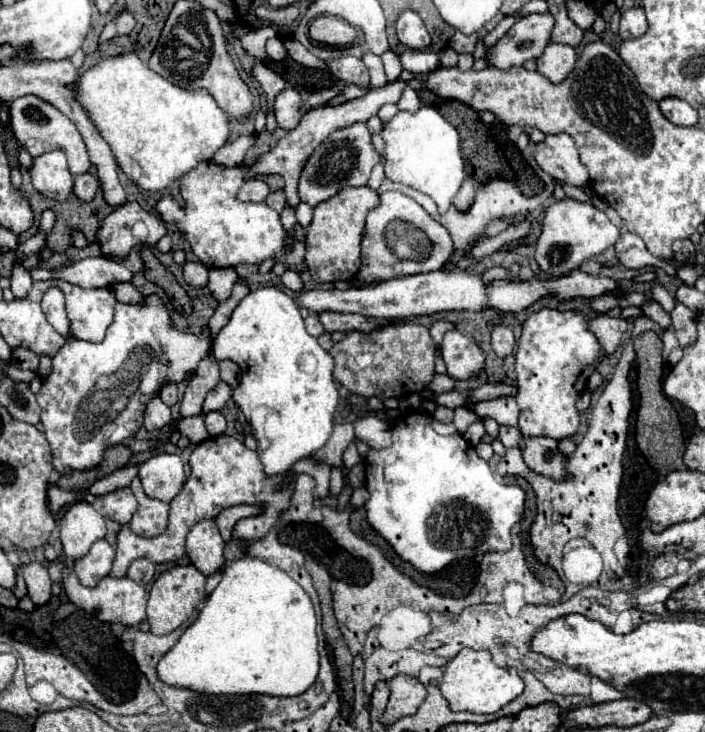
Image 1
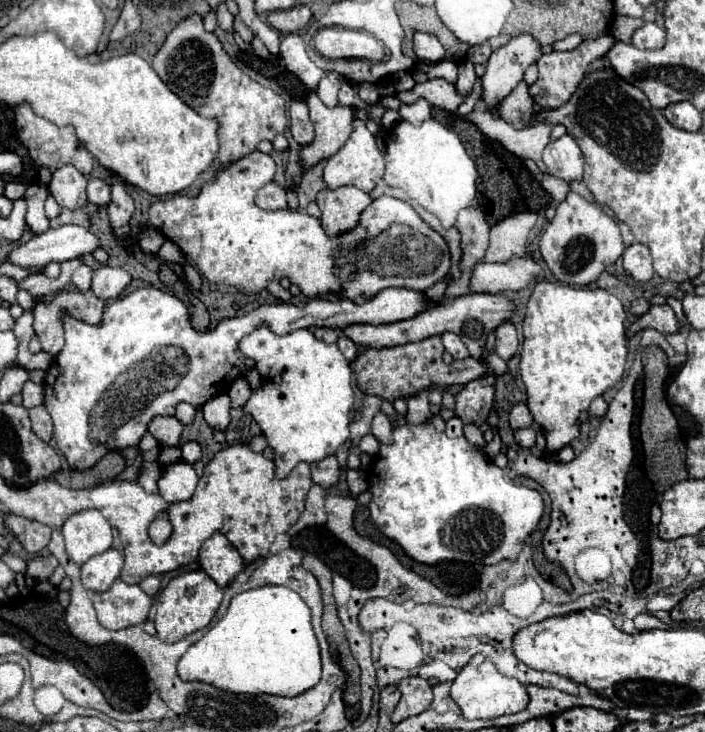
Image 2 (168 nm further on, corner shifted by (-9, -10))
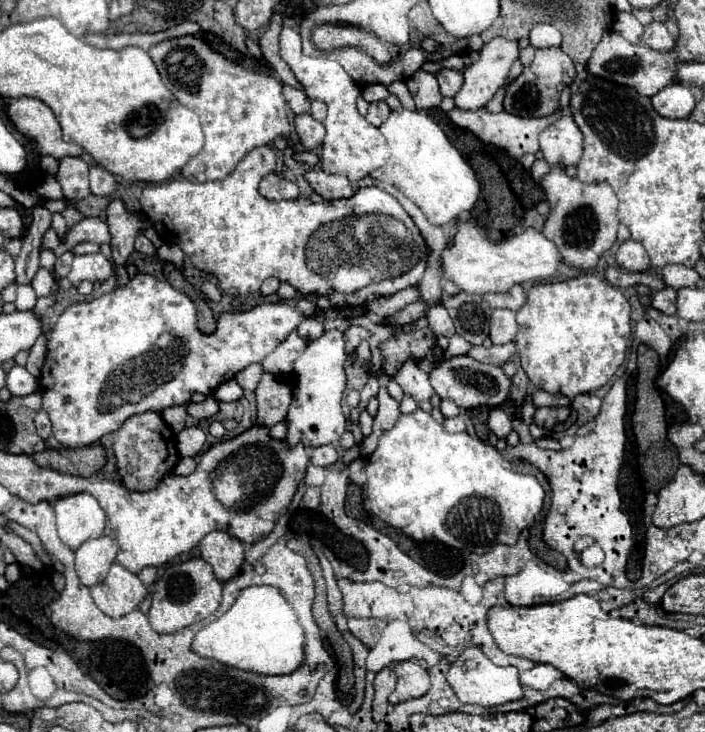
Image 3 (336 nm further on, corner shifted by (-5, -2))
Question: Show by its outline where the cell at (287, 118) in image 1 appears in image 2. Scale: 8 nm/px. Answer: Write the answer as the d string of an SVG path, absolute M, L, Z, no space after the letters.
M292 100L288 106L290 114L290 132L294 140L304 146L314 140L314 126L310 122L310 110L306 108L304 100Z

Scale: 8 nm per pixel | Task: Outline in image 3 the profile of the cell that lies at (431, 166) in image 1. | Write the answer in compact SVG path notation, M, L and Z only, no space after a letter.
M390 112L388 120L380 126L380 132L388 140L392 154L386 166L374 170L370 176L398 188L408 196L436 226L448 226L462 212L474 208L480 184L472 172L467 160L460 156L454 144L446 138L442 128L424 112Z

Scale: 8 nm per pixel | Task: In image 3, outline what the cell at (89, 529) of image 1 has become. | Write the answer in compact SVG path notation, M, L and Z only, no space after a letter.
M86 492L68 494L54 502L60 540L76 550L82 542L104 534L106 514L98 500Z

